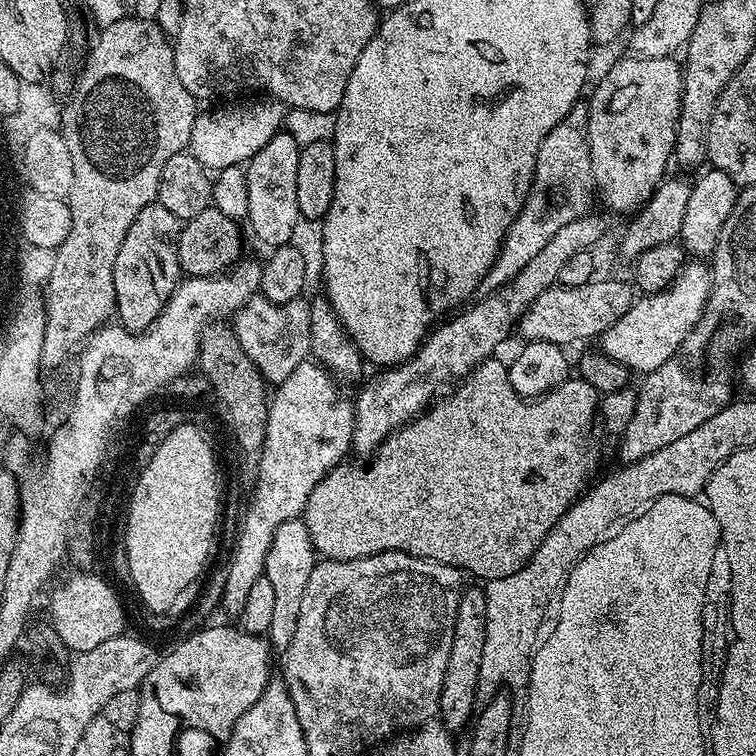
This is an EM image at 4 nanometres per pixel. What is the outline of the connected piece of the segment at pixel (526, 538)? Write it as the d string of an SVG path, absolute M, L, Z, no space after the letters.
M489 358L483 360L478 367L473 370L469 376L464 377L447 393L448 397L437 399L427 410L420 413L415 420L411 420L408 424L403 424L397 432L385 438L380 443L380 449L367 461L368 468L359 468L356 464L348 464L349 462L341 462L336 467L326 474L326 478L322 478L322 482L318 482L318 486L314 486L314 490L309 494L308 501L302 513L302 519L307 526L312 539L312 544L315 551L319 553L323 559L326 560L357 560L358 558L366 558L373 556L379 552L408 552L412 556L421 556L423 560L436 560L440 564L449 564L451 568L459 568L461 573L472 576L477 576L477 581L487 582L489 580L497 580L498 578L506 578L510 574L514 574L518 570L522 570L522 566L526 566L526 562L534 554L534 550L538 550L538 546L542 546L542 538L546 538L546 534L558 522L558 518L562 518L562 514L566 514L566 510L570 505L575 504L581 496L584 495L586 489L589 487L590 481L593 479L592 471L596 468L596 452L592 449L592 424L594 428L594 421L598 416L598 393L594 390L594 386L590 386L590 382L581 380L579 378L569 378L563 380L558 387L550 390L544 396L529 398L527 396L520 396L514 390L514 386L510 386L510 378L508 377L508 364L505 361L496 360L497 358Z

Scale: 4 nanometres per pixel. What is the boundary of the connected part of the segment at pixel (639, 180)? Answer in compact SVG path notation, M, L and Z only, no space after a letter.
M628 54L625 60L620 60L600 81L596 84L596 89L587 97L586 105L589 114L588 142L590 162L593 168L593 178L595 180L595 191L598 196L605 200L610 207L616 212L628 212L627 214L635 213L637 210L644 207L644 204L652 197L652 192L660 184L660 181L665 179L668 168L668 160L673 159L674 149L676 147L676 127L678 126L678 118L680 117L680 89L684 87L684 77L682 68L679 63L675 64L675 59L672 56L650 56L641 58L635 54Z

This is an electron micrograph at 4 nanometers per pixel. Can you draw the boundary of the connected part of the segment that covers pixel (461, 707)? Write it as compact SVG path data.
M465 587L460 594L458 614L454 618L454 642L450 642L450 662L446 662L444 689L440 695L438 719L449 732L459 733L459 728L467 729L478 703L478 670L481 669L482 649L486 639L486 594L485 589Z

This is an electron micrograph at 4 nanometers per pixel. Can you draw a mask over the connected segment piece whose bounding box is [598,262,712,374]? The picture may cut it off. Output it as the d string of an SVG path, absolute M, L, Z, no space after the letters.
M704 262L685 263L668 287L661 292L641 295L614 326L607 328L598 338L599 347L614 358L614 362L622 362L633 373L647 374L658 370L658 366L682 346L686 334L690 334L702 318L711 289L711 267Z

